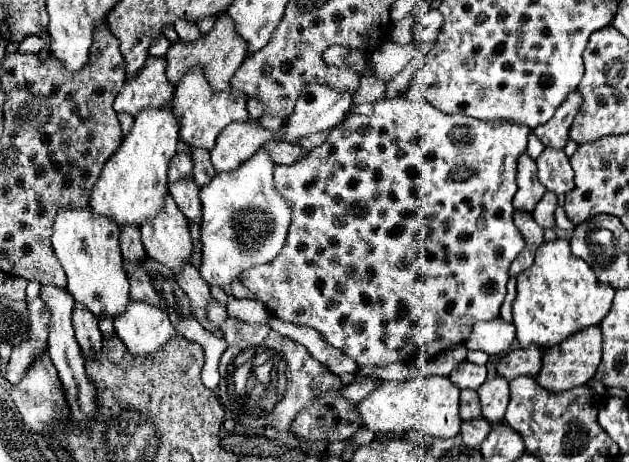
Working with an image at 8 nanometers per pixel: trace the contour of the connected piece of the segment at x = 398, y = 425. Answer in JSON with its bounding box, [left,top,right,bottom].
[357,375,461,439]

